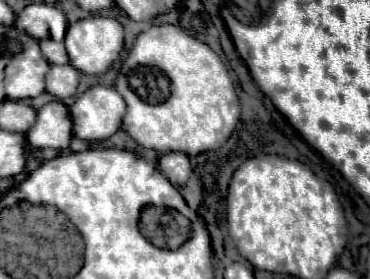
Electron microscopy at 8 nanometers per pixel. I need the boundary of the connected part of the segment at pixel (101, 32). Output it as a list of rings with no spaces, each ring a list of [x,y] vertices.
[[[86,17],[76,23],[72,23],[66,31],[64,39],[66,51],[70,63],[88,75],[100,75],[110,69],[110,65],[118,59],[122,47],[124,47],[124,31],[122,25],[112,17]]]

